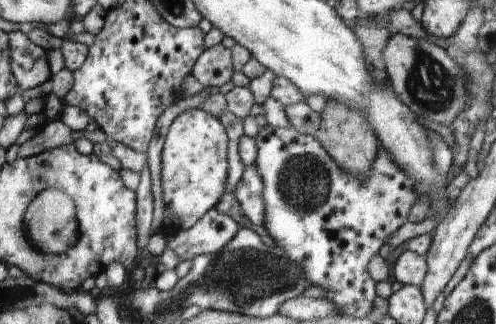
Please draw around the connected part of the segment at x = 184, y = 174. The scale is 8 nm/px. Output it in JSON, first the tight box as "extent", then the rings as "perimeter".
{"extent":[160,109,228,238],"perimeter":[[[188,109],[174,118],[166,132],[161,154],[164,214],[160,233],[166,238],[188,230],[204,214],[216,209],[216,204],[227,192],[227,148],[228,135],[217,116],[202,109]]]}

